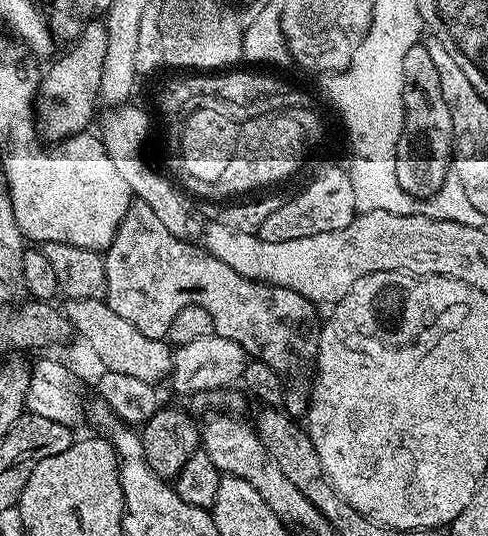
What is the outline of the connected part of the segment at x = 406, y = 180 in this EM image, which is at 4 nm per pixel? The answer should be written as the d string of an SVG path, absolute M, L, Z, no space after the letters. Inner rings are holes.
M418 42L403 57L403 110L405 125L397 143L395 174L407 194L428 198L436 194L451 176L453 159L453 123L451 110L439 90L439 73L424 43Z

